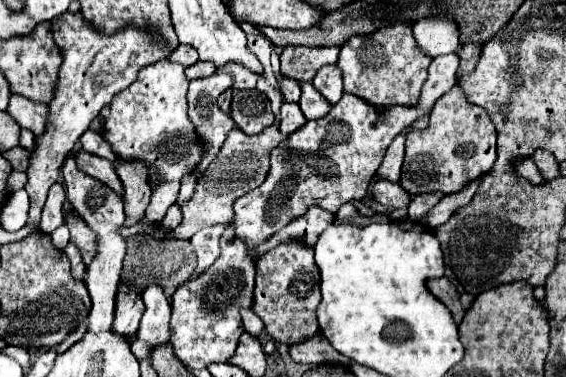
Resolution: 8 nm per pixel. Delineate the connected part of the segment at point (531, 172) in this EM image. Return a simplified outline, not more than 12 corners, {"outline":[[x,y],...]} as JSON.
{"outline":[[530,157],[514,163],[514,171],[526,175],[534,185],[544,183]]}

